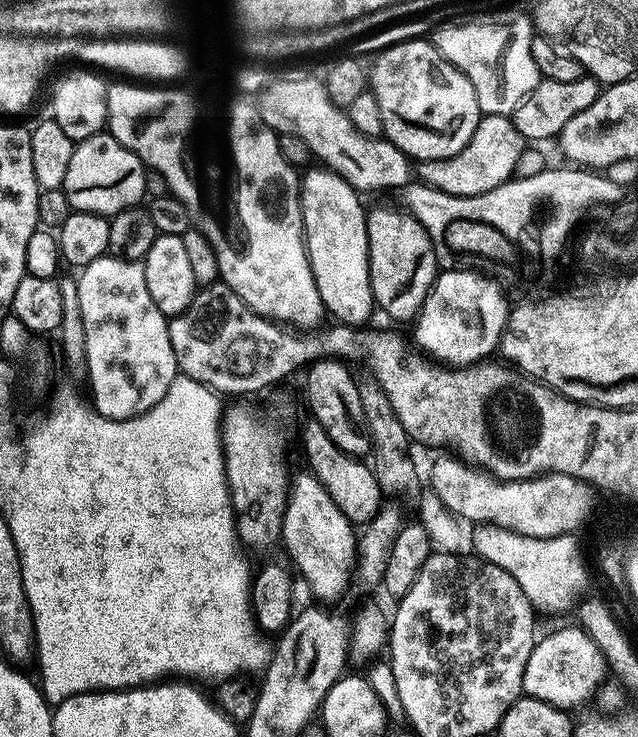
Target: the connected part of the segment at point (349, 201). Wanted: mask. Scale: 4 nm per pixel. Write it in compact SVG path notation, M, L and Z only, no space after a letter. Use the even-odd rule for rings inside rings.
M318 166L313 172L304 172L302 176L302 195L304 198L304 225L308 241L308 257L312 266L318 292L322 294L324 307L332 312L341 324L364 326L372 316L372 308L377 307L372 293L370 278L370 260L368 256L368 212L362 201L361 193L345 176L328 166Z

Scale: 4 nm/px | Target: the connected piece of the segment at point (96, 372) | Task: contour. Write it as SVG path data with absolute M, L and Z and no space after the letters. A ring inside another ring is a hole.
M105 254L79 269L75 279L85 331L87 395L96 415L105 420L129 420L138 414L146 414L150 406L158 406L158 402L166 398L166 390L170 390L170 382L174 382L178 369L174 346L170 346L169 317L154 306L154 298L150 298L150 290L146 290L143 263L139 260L119 260Z

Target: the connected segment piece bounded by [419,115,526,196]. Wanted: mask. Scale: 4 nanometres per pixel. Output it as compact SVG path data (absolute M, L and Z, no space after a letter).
M481 115L470 142L458 154L445 160L425 160L419 165L419 179L446 194L486 194L516 176L516 167L526 151L524 135L511 116Z

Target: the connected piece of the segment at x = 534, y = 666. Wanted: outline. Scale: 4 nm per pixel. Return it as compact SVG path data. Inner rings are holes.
M560 628L549 636L541 635L534 650L530 650L530 662L526 662L526 674L522 674L523 695L533 696L555 708L573 710L579 704L593 699L599 686L609 675L610 669L604 659L604 651L583 628Z

